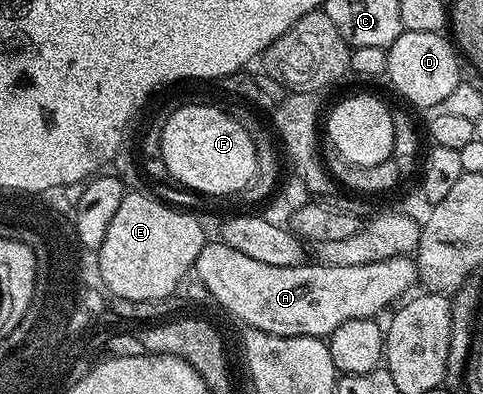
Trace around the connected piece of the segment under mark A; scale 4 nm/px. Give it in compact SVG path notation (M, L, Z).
M215 240L208 241L201 248L193 267L193 274L197 282L204 286L210 300L212 298L217 305L224 306L237 321L243 322L244 327L259 329L261 332L276 334L279 337L301 336L321 339L326 339L342 322L379 316L386 306L394 307L408 293L406 290L417 282L417 266L410 257L390 258L353 267L314 265L277 268L277 264L261 264L261 260L252 260L250 256L245 256L245 252L237 252L221 240Z

